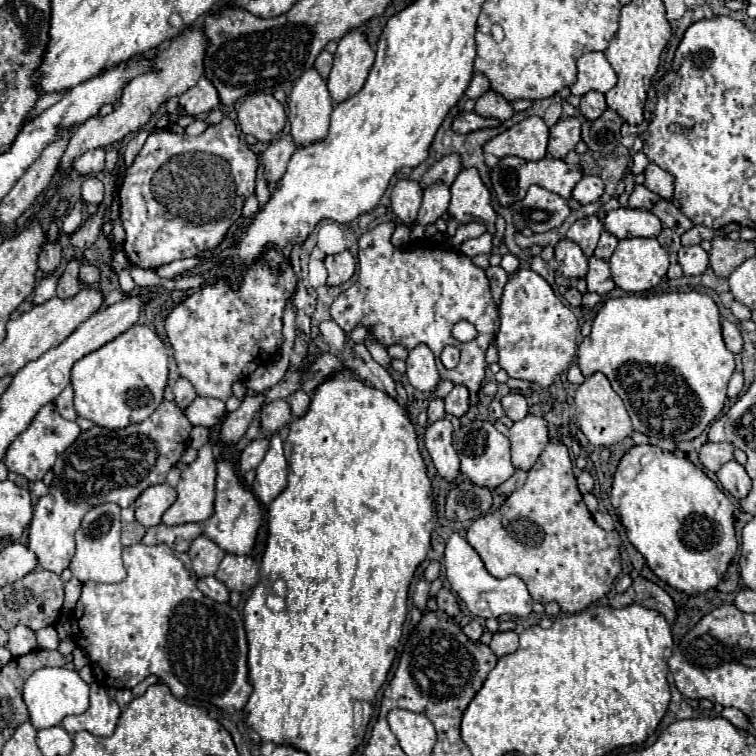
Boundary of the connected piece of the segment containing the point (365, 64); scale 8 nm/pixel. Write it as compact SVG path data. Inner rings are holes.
M360 30L348 32L334 54L332 72L328 78L328 92L336 104L354 96L366 82L374 64L374 50Z

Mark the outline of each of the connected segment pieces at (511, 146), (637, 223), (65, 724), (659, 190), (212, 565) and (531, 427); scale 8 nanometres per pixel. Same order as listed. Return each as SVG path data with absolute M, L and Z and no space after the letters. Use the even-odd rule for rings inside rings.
M532 116L486 142L484 152L494 154L498 158L518 156L524 160L540 160L546 156L546 146L548 146L548 126L544 124L542 118Z
M618 208L606 216L604 228L620 240L622 238L636 238L636 236L656 238L662 232L662 222L648 210Z
M100 684L90 686L90 708L78 716L66 716L62 720L62 728L68 734L76 734L86 730L94 736L112 736L116 730L116 722L120 718L120 708L116 700L106 694L106 688Z
M650 162L644 170L644 186L652 192L656 192L660 198L670 200L672 198L672 176L668 176L668 172L664 172L658 164Z
M202 534L192 542L188 556L192 560L194 574L198 578L204 578L204 576L212 576L216 572L216 568L220 566L220 560L224 558L224 552L210 538L206 538Z
M528 414L518 420L510 428L510 444L512 444L512 464L518 470L530 470L542 450L548 444L548 422L544 418Z

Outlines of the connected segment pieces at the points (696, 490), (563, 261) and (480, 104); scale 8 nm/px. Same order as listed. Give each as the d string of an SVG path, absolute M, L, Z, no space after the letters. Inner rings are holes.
M654 444L632 446L618 462L610 500L626 528L628 540L646 558L648 566L660 580L686 594L704 594L706 590L718 586L730 560L738 550L738 542L734 534L734 514L732 514L734 506L728 500L728 496L716 486L716 482L712 482L688 458L676 456L674 452L662 450ZM706 526L718 528L714 530L718 534L712 534L710 538L710 534L704 532Z
M560 240L556 244L556 262L560 274L570 280L584 278L588 272L588 258L572 240Z
M486 92L482 94L478 100L476 100L476 108L474 108L476 114L480 116L486 116L486 118L498 118L498 120L508 120L514 110L512 106L508 104L508 100L504 96L500 96L498 92Z

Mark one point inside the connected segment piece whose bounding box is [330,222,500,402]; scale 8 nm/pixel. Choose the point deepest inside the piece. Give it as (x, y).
(408, 296)

